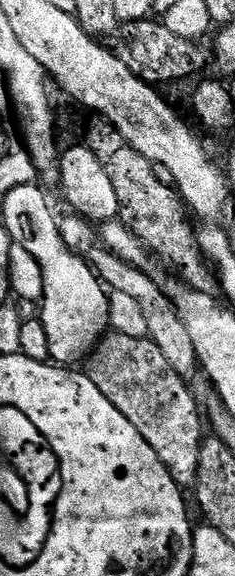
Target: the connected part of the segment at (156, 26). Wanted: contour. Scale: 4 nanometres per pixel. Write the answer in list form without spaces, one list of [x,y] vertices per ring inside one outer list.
[[[153,17],[130,23],[124,30],[125,44],[119,48],[121,60],[144,83],[162,85],[179,81],[211,67],[216,60],[216,40],[209,35],[202,39],[178,37],[165,27],[164,22]]]

